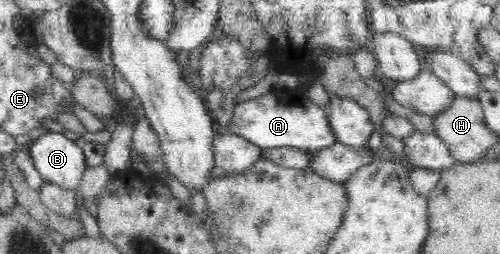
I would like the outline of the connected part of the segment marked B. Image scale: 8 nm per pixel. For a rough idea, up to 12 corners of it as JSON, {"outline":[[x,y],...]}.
{"outline":[[47,132],[26,147],[44,182],[76,190],[82,144]]}

